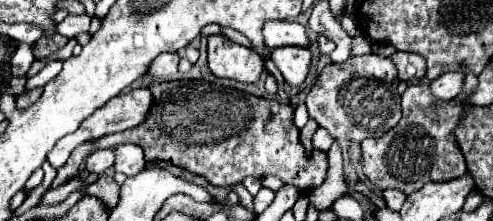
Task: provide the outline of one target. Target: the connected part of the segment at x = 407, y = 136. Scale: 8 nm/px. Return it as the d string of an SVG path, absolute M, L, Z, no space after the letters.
M428 83L408 85L402 93L402 119L398 125L380 139L362 141L364 175L382 191L398 189L406 195L418 191L428 181L450 181L462 177L468 173L466 161L452 137L460 113L460 101L436 101L436 97L428 93Z

